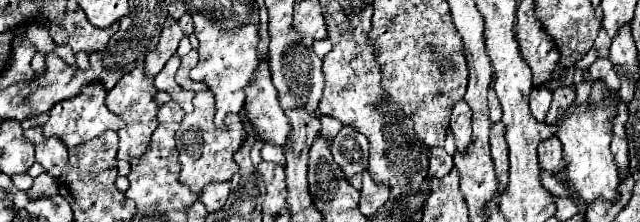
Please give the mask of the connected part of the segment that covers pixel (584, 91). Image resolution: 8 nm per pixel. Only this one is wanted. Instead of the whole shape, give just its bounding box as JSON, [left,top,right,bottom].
[568,81,592,112]

